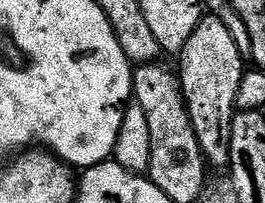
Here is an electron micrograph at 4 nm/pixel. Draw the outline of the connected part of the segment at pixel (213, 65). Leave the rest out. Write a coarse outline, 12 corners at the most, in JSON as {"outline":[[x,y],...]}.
{"outline":[[206,16],[180,52],[182,95],[213,169],[230,164],[244,77],[238,42]]}

